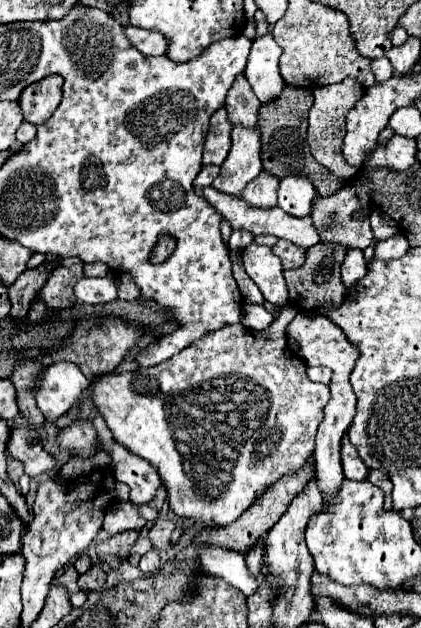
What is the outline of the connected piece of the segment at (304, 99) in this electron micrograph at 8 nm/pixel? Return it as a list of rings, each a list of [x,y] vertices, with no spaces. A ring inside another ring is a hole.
[[[284,86],[282,94],[276,100],[262,104],[258,108],[258,126],[262,132],[262,164],[264,164],[264,170],[272,172],[278,178],[286,174],[304,174],[312,178],[312,184],[320,196],[330,196],[330,194],[336,194],[342,186],[346,186],[348,180],[322,168],[322,164],[318,164],[314,156],[310,154],[310,146],[306,142],[310,104],[312,104],[310,90]]]

